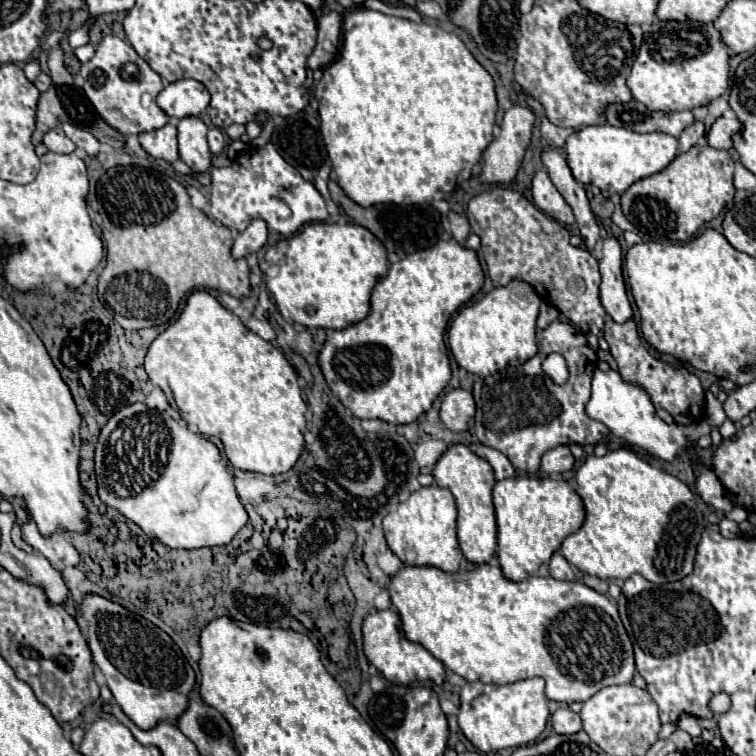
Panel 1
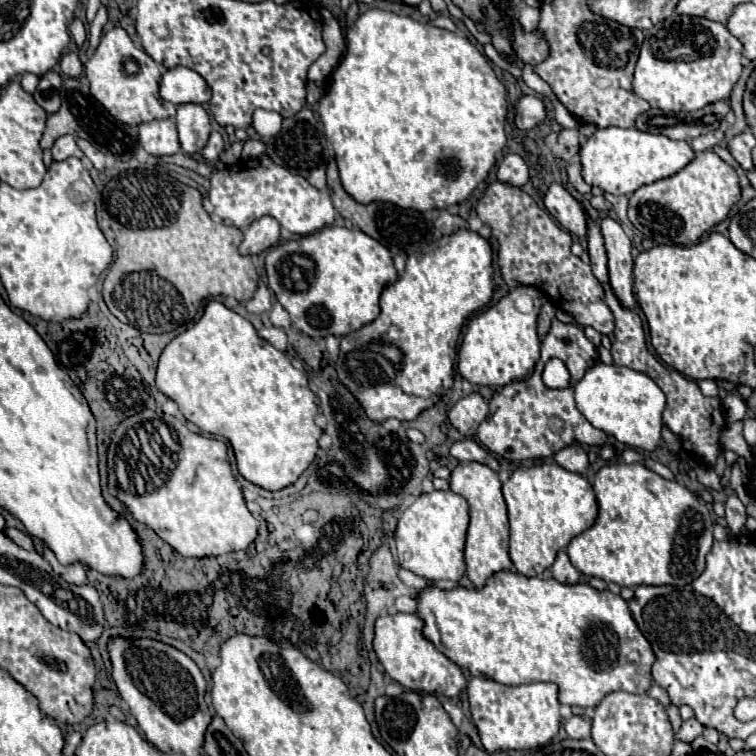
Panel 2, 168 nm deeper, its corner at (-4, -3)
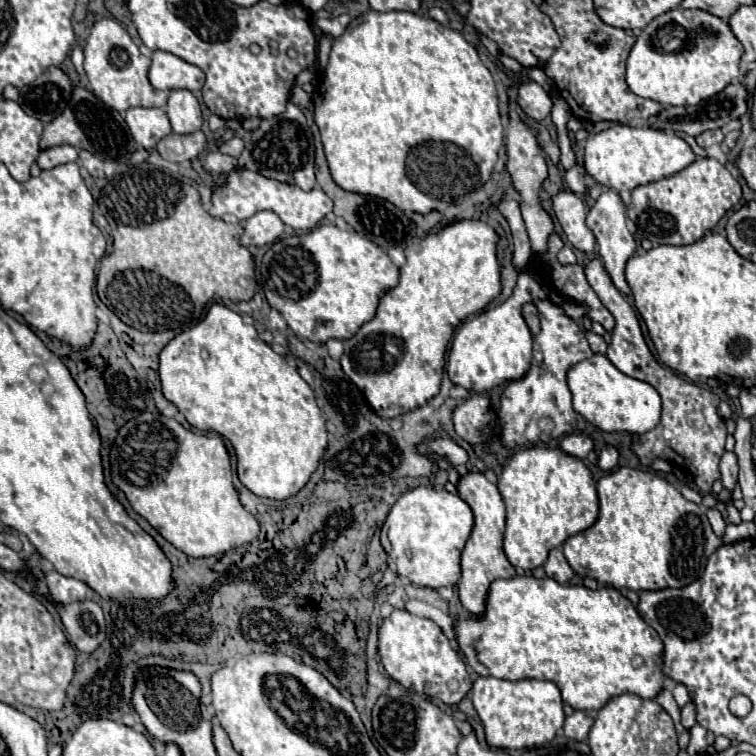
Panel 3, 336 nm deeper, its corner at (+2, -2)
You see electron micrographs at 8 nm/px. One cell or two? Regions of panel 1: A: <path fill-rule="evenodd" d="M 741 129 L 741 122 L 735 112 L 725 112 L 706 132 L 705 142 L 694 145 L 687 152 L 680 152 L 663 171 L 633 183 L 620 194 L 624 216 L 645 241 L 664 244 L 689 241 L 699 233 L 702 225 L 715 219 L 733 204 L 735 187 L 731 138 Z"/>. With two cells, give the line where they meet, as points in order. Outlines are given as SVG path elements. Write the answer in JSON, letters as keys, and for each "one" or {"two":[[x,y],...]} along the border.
{"A":{"two":[[704,142],[715,148],[726,149],[730,152]]}}

